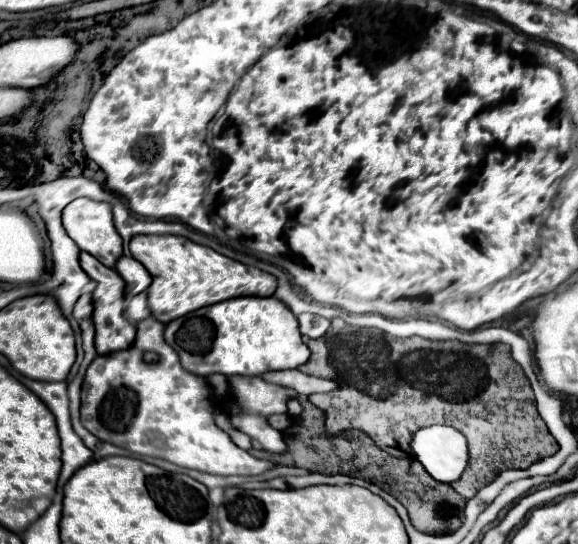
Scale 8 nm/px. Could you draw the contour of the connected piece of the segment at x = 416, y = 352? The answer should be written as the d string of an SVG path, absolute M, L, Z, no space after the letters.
M341 318L331 322L325 338L303 338L303 342L309 346L311 358L299 366L299 370L339 384L335 392L309 396L309 402L325 412L325 426L329 434L339 434L351 428L363 430L391 456L405 456L411 454L409 438L417 432L417 428L449 424L469 438L471 460L463 478L457 480L457 492L463 498L473 498L481 486L487 486L503 470L529 468L531 462L547 458L559 450L557 440L549 434L545 422L537 414L531 384L521 366L511 358L511 348L507 344L463 344L455 340L435 342L419 336L393 338L373 328L349 326Z

